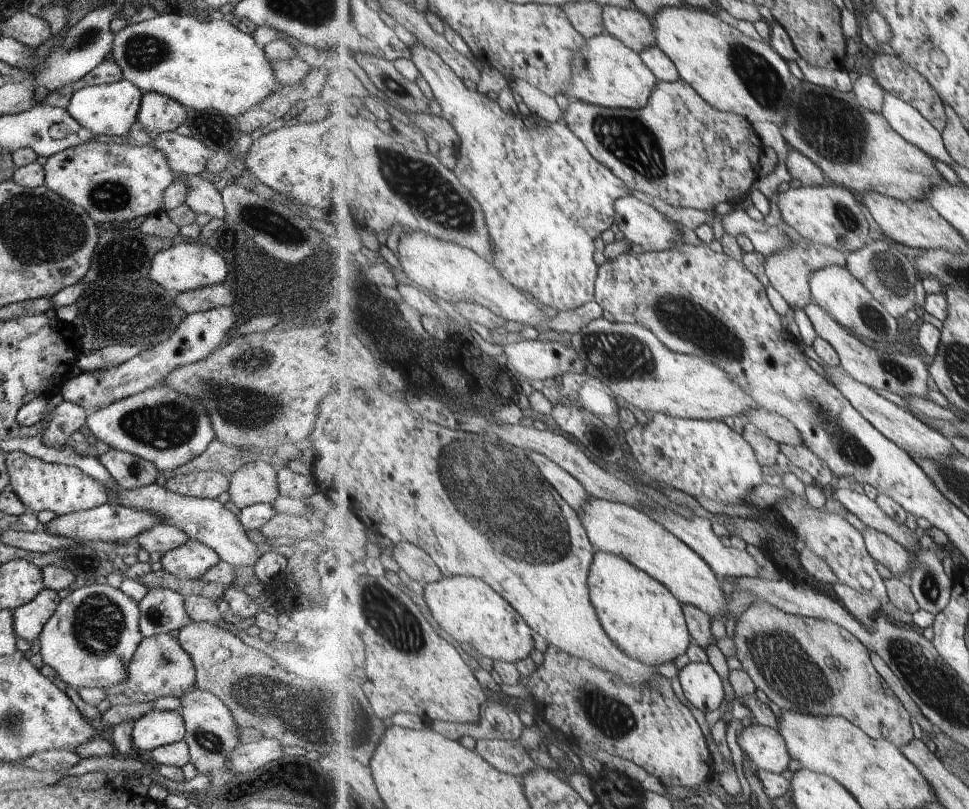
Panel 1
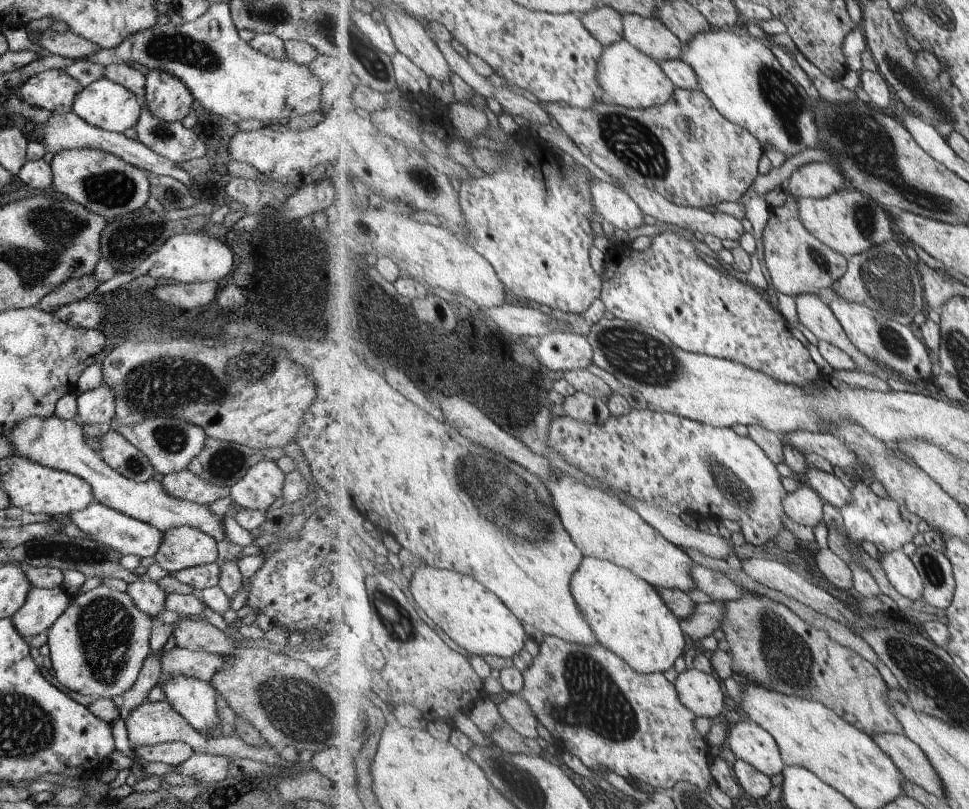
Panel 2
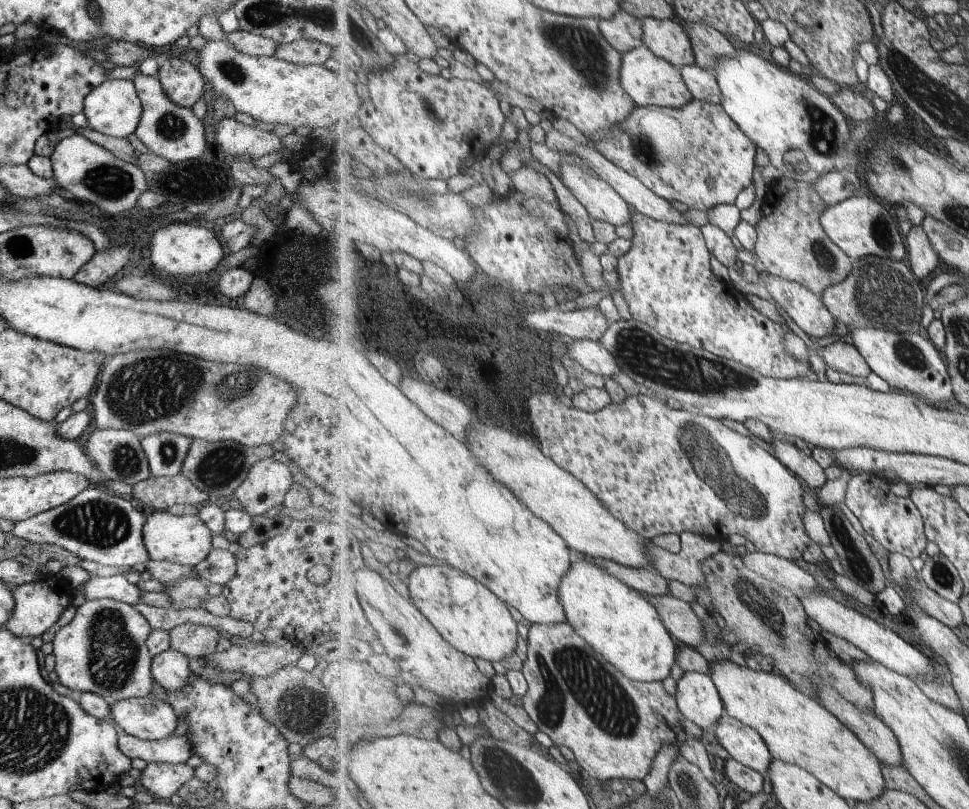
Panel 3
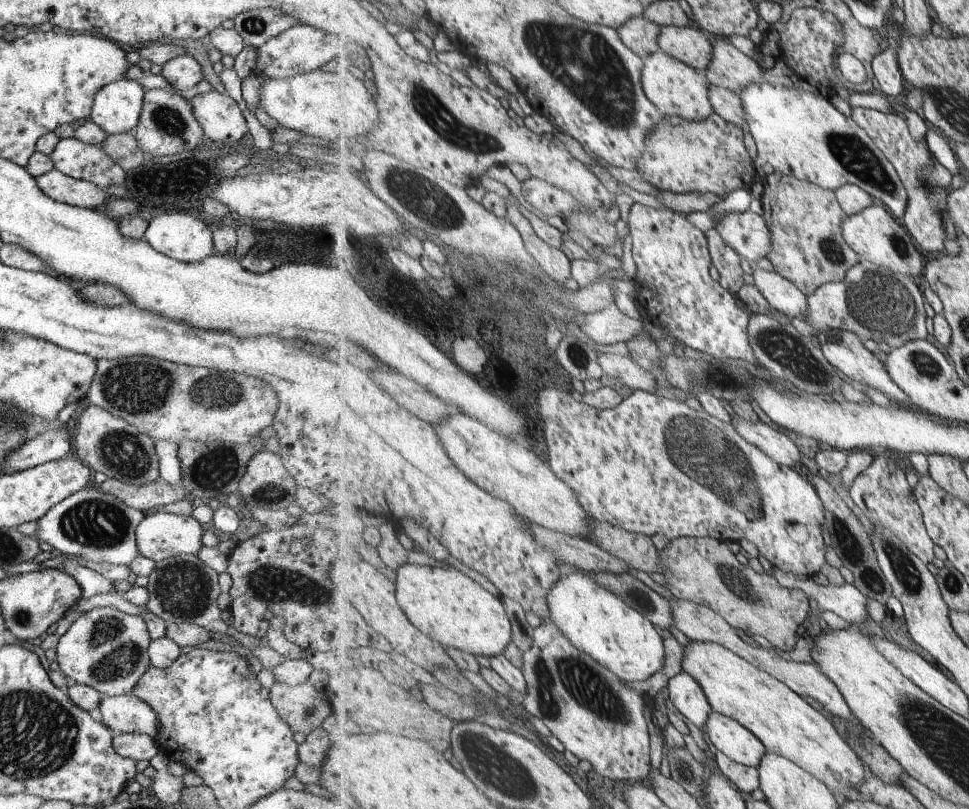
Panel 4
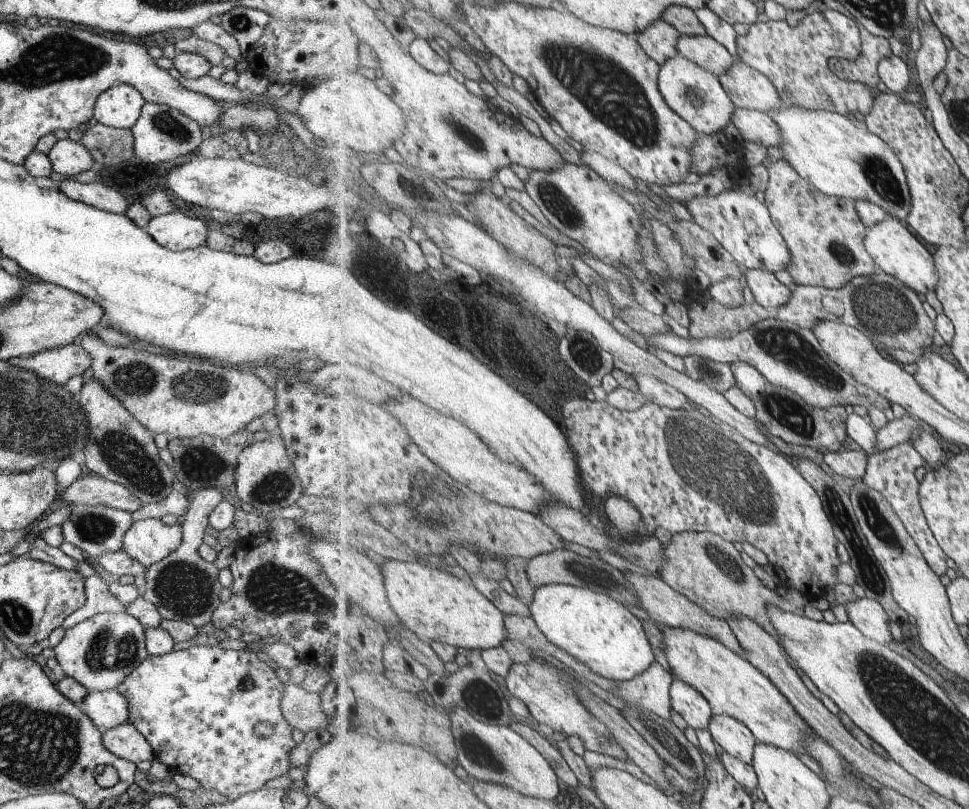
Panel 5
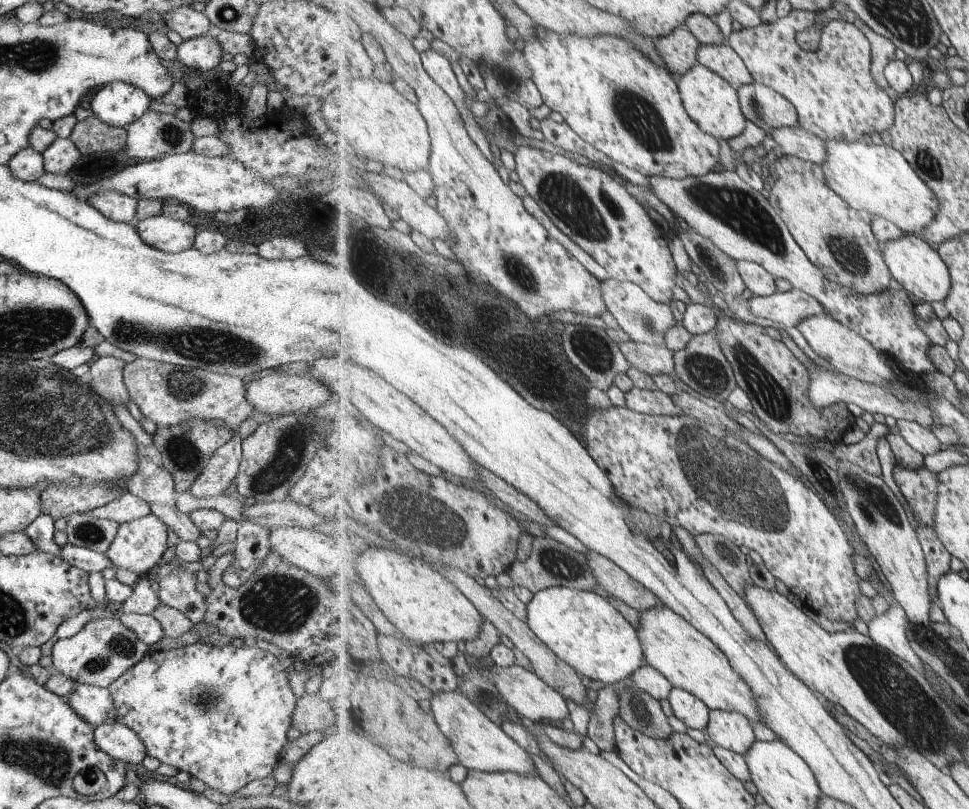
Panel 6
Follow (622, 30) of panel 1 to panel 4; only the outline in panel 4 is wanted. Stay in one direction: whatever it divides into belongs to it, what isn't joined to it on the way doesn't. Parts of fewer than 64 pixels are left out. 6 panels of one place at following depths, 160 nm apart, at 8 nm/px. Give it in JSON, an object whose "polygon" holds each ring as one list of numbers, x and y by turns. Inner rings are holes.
{"polygon":[[660,26,660,48,700,72,707,72,714,57,712,38,698,26]]}

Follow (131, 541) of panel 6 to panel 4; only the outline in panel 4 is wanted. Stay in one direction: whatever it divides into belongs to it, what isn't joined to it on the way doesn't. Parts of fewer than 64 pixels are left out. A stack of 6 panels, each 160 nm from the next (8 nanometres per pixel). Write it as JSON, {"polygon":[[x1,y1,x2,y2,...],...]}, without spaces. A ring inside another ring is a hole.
{"polygon":[[158,511,153,515,145,513,135,527,134,539,139,555,160,564,168,563,182,554,195,555,202,546,200,542,202,532,202,526,191,515,174,515]]}

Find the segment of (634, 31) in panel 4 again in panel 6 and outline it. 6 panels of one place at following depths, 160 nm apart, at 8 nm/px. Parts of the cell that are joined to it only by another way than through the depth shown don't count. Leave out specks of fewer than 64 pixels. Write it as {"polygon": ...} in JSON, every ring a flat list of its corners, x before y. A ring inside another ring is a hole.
{"polygon":[[687,26,657,40,656,45,674,74,684,75,700,64,699,51,703,44]]}

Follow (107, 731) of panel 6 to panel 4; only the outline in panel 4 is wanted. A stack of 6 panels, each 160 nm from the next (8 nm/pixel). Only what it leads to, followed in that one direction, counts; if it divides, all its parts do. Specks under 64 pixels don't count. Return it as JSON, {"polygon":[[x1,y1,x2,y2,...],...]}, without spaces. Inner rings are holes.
{"polygon":[[113,733,111,744,113,750,123,758,137,760,149,760,158,753,155,740,143,733]]}

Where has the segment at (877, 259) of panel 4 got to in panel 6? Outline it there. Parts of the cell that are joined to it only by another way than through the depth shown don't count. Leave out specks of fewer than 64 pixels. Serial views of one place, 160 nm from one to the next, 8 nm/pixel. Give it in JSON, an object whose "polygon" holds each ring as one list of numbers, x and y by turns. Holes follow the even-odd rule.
{"polygon":[[905,234,903,238,883,244,884,255,892,276,908,290,916,302,945,301,952,292,952,274,936,246,927,244,917,235]]}

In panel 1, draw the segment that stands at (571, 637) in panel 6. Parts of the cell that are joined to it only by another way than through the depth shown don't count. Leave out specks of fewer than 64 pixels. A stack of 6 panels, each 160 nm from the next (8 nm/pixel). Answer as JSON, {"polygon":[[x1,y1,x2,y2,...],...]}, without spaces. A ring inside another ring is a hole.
{"polygon":[[596,551,588,578,591,600,607,634,625,654,655,667,687,654,691,633,682,602,664,584,633,563]]}

